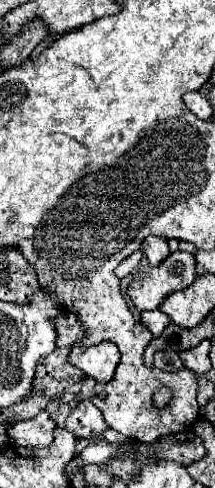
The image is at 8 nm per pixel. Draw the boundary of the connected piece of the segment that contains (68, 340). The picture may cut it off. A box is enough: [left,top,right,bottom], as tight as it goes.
[53,311,85,347]

